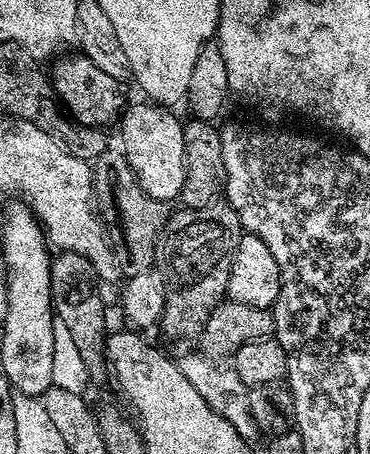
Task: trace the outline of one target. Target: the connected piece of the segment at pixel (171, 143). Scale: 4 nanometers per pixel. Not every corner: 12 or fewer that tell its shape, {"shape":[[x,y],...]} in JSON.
{"shape":[[153,101],[120,120],[138,184],[163,201],[184,185],[184,123]]}

